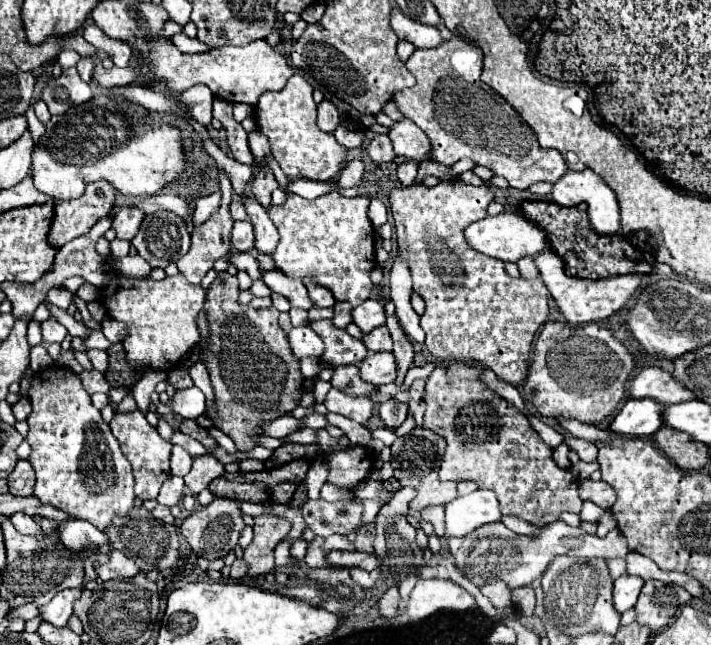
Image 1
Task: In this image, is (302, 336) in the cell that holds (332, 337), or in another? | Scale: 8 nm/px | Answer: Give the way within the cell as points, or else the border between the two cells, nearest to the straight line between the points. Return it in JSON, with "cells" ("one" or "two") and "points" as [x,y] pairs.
{"cells":"two","points":[[309,324],[324,342],[324,353],[319,358]]}

